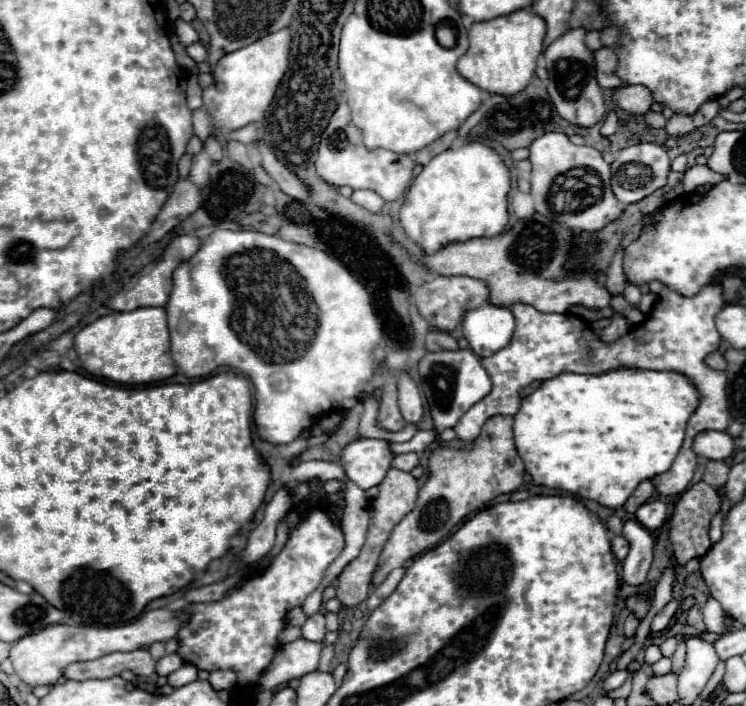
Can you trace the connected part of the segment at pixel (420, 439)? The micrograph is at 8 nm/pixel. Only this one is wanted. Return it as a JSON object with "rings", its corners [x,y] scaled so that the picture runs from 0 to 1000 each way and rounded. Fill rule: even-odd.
{"rings":[[[563,609],[559,610],[559,616],[543,627],[521,627],[521,636],[524,642],[535,644],[535,642],[562,642],[570,637],[584,620],[584,613],[582,609]]]}

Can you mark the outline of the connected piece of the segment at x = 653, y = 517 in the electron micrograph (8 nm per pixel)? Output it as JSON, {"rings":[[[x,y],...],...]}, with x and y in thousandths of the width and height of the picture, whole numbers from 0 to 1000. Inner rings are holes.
{"rings":[[[883,707],[862,712],[851,724],[851,735],[867,749],[883,749],[889,744],[891,732],[894,732],[894,715],[889,710],[883,710]]]}

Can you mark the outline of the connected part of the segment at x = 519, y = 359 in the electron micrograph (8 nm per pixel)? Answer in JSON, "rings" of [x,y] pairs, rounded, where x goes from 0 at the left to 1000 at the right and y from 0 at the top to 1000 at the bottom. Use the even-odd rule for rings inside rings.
{"rings":[[[948,404],[932,421],[913,421],[897,409],[889,409],[873,446],[859,458],[862,463],[846,466],[830,483],[814,489],[795,466],[776,449],[763,443],[725,443],[717,435],[693,429],[685,435],[690,449],[690,475],[682,492],[666,497],[655,508],[645,508],[647,523],[655,528],[661,551],[658,557],[637,571],[610,602],[610,613],[621,625],[634,625],[647,599],[661,588],[690,588],[698,576],[698,551],[714,540],[741,537],[752,528],[790,528],[806,531],[822,523],[875,523],[875,525],[905,525],[918,531],[937,557],[937,574],[926,588],[918,625],[910,636],[897,667],[873,676],[878,701],[910,701],[916,698],[932,670],[937,647],[929,642],[929,622],[934,613],[948,608],[972,608],[977,599],[975,582],[975,534],[969,525],[950,523],[942,508],[945,503],[964,494],[966,477],[958,466],[958,446],[969,438],[966,404]]]}

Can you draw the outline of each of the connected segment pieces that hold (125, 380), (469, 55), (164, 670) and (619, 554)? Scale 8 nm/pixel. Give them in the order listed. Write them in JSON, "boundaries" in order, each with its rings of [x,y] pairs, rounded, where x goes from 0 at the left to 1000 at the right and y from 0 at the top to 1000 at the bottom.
{"boundaries":[[[[189,435],[133,449],[101,475],[101,497],[117,528],[165,545],[210,542],[237,525],[227,497],[227,463],[218,435]]],[[[709,13],[647,33],[634,33],[629,41],[629,72],[613,86],[613,101],[629,118],[658,135],[693,135],[709,120],[717,103],[720,81],[728,72],[728,52],[731,30]]],[[[232,925],[232,928],[221,928],[221,931],[216,931],[216,933],[210,936],[208,950],[210,950],[210,956],[221,956],[221,959],[224,959],[227,953],[237,950],[243,942],[245,942],[245,933],[243,933],[237,925]]],[[[830,758],[830,761],[819,763],[819,780],[827,789],[827,795],[835,795],[838,786],[840,786],[840,780],[843,780],[843,769],[838,769],[838,763]]]]}

